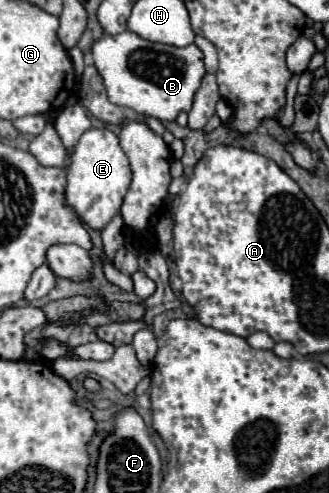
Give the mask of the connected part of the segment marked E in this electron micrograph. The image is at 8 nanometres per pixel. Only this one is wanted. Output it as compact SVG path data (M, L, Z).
M89 129L83 133L77 147L69 155L65 205L69 205L89 229L101 231L119 213L129 183L131 169L119 139L109 129Z

